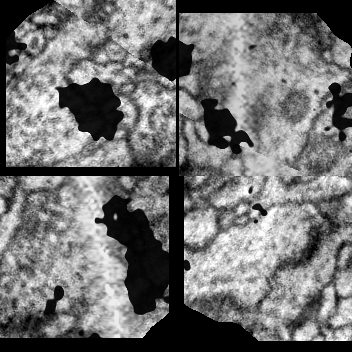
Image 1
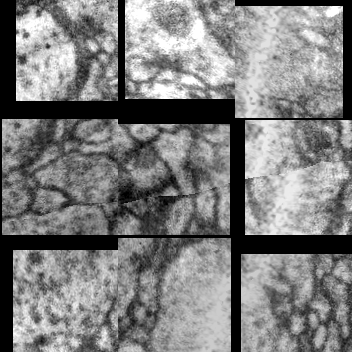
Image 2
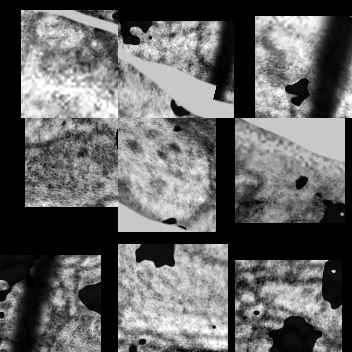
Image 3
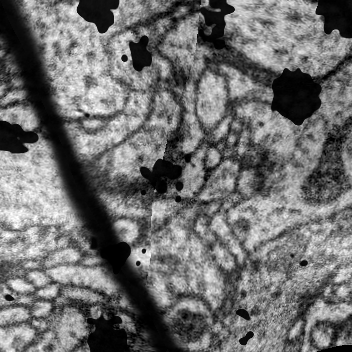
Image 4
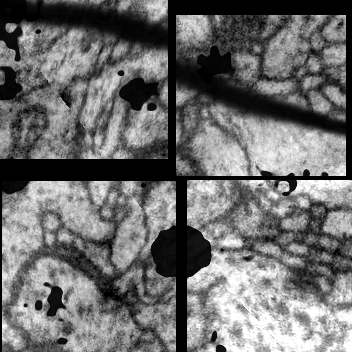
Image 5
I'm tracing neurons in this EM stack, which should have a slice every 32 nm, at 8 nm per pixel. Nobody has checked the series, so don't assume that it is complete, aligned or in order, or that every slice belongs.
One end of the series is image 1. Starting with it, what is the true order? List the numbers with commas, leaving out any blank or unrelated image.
1, 2, 3, 4, 5

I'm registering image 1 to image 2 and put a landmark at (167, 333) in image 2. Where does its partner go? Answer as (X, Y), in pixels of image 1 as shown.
(240, 237)

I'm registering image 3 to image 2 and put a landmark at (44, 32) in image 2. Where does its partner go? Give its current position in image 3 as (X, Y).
(188, 191)

